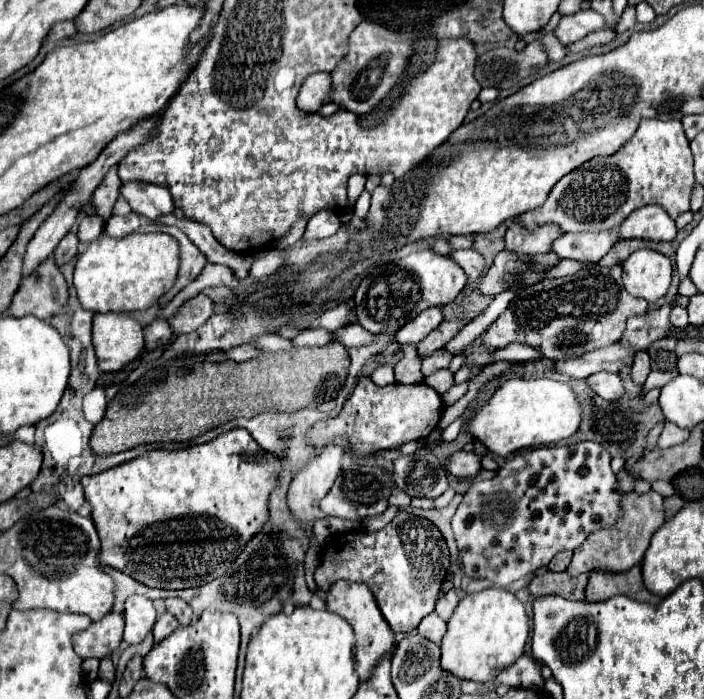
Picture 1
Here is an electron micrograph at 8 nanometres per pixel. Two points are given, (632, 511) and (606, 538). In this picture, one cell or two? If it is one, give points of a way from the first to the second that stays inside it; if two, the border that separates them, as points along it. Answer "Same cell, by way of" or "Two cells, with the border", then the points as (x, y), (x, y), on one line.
Same cell, by way of (610, 545)

